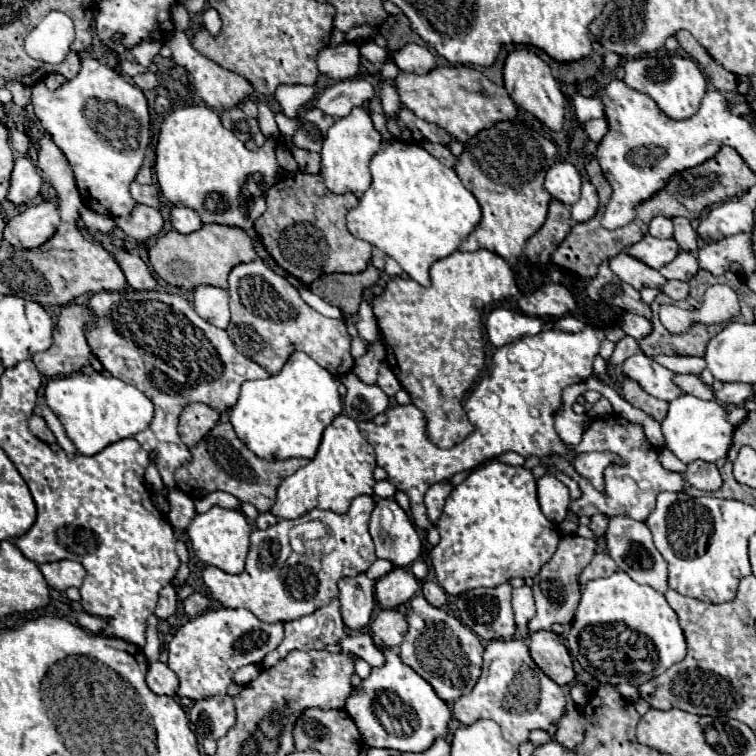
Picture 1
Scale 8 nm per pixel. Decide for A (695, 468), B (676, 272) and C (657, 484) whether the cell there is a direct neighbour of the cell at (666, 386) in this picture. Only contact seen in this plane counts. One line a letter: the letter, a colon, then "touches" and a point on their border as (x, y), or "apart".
A: apart
B: apart
C: apart

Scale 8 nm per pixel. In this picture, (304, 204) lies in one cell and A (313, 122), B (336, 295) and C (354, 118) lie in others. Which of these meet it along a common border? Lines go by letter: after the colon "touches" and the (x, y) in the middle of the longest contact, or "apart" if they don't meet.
A: apart
B: touches (338, 272)
C: touches (333, 191)

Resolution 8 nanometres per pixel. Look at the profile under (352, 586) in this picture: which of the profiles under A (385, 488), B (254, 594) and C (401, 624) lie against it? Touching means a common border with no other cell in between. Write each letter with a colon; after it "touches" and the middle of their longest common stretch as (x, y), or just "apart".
A: apart
B: touches (344, 577)
C: touches (370, 621)

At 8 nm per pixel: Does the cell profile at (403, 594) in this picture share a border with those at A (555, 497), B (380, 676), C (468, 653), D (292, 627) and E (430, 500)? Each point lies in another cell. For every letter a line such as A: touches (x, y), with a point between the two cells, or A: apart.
A: apart
B: apart
C: touches (412, 598)
D: apart
E: apart

